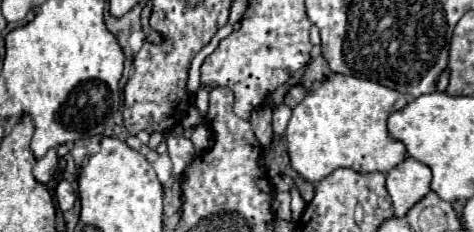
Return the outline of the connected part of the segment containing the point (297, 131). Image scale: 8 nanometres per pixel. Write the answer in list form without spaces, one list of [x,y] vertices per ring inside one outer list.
[[[331,75],[327,81],[315,87],[311,95],[307,95],[295,109],[289,119],[289,127],[285,133],[287,151],[291,157],[291,167],[309,183],[319,183],[327,175],[331,175],[339,167],[349,167],[357,173],[389,173],[395,165],[405,159],[405,145],[389,139],[387,135],[387,117],[393,111],[405,107],[407,99],[389,87],[383,87],[373,81],[349,77],[349,75]]]

